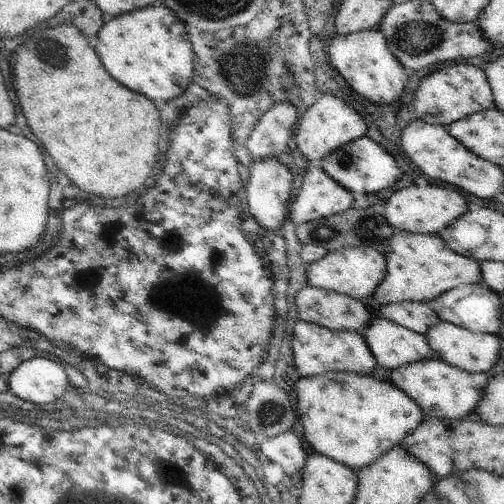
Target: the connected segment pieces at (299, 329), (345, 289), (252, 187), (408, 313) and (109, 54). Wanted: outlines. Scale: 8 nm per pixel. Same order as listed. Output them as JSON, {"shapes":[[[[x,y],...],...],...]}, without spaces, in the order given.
{"shapes":[[[[298,320],[292,334],[292,354],[298,374],[302,378],[326,374],[330,371],[370,375],[376,368],[376,360],[361,332],[335,331],[329,328]]],[[[346,247],[344,251],[328,253],[324,258],[306,266],[307,286],[347,294],[356,300],[365,302],[372,297],[376,286],[384,280],[386,263],[384,254],[376,247]]],[[[270,156],[270,158],[262,158],[256,160],[247,176],[246,200],[249,206],[250,214],[255,220],[264,226],[270,232],[282,230],[284,220],[289,218],[289,202],[290,184],[292,184],[292,176],[294,169],[288,168],[280,162],[279,156]]],[[[404,301],[386,303],[376,308],[375,314],[400,324],[408,330],[418,332],[422,336],[428,334],[428,330],[441,321],[431,304]]],[[[146,6],[107,18],[97,37],[95,51],[112,78],[150,100],[174,100],[191,83],[195,54],[188,27],[178,22],[168,7]]]]}

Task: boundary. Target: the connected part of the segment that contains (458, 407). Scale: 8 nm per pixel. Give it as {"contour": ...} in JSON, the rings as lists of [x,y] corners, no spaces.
{"contour":[[[424,359],[400,368],[394,368],[390,372],[388,381],[396,388],[400,388],[404,394],[408,394],[424,413],[425,417],[438,417],[462,420],[473,417],[480,398],[484,396],[484,388],[491,377],[486,373],[471,373],[452,366],[447,362],[436,359]]]}

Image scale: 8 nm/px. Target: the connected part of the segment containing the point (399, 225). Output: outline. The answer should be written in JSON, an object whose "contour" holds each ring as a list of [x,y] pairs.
{"contour":[[[412,184],[404,190],[394,192],[388,199],[388,202],[382,210],[390,226],[398,231],[408,231],[418,234],[438,235],[453,220],[462,216],[468,208],[468,200],[462,193],[450,190],[450,188],[441,188],[433,185],[420,187]]]}

